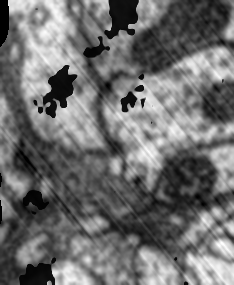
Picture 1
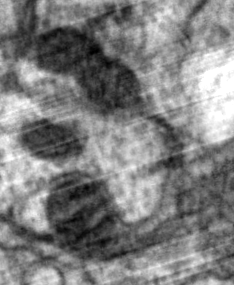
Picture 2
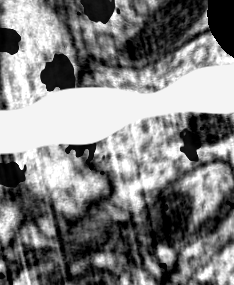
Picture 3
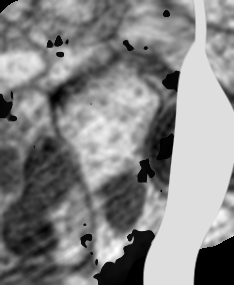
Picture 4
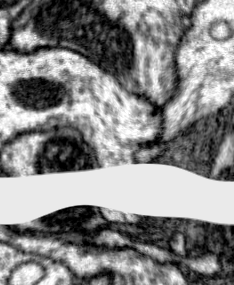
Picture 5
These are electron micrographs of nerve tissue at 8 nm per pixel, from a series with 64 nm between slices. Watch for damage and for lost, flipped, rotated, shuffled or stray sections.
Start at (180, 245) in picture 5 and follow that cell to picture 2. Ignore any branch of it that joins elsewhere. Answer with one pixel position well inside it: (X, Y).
(76, 211)

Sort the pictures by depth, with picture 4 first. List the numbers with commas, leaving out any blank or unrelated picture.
4, 2, 5, 1, 3

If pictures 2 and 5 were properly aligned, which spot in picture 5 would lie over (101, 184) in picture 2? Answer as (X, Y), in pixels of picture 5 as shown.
(91, 141)

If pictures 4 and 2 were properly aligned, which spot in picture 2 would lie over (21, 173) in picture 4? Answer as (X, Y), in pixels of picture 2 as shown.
(125, 64)

